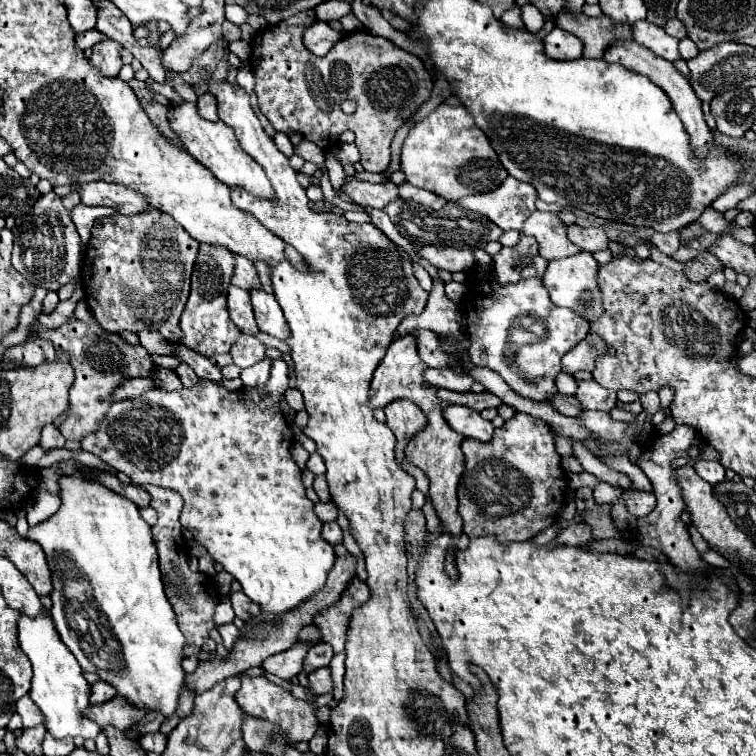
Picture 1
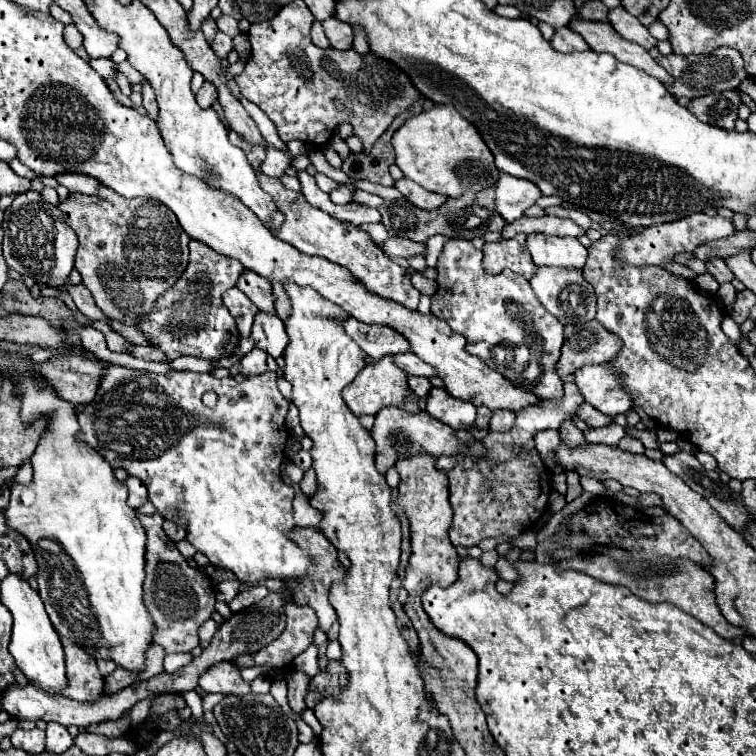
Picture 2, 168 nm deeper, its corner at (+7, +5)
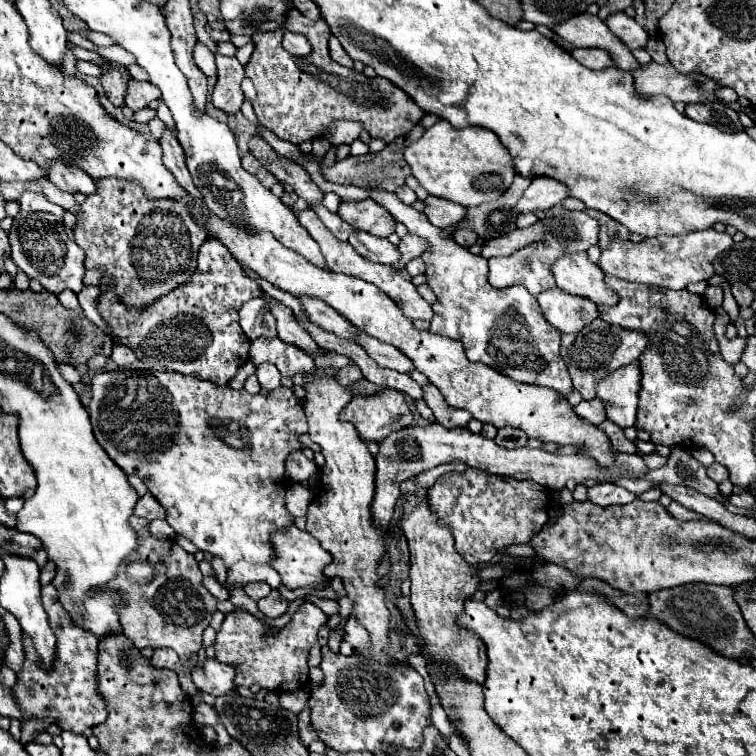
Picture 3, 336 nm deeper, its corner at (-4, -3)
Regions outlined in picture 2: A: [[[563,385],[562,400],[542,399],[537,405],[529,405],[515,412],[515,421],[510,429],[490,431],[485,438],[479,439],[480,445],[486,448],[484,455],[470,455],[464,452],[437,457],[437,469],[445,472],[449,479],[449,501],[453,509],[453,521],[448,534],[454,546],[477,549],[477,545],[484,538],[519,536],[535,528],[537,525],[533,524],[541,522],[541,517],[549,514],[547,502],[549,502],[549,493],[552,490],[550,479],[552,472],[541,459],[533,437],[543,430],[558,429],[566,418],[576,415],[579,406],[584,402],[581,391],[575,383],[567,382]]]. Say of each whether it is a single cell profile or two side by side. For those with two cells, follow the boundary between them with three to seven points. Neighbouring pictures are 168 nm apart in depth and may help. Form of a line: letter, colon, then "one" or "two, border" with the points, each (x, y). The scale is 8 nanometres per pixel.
A: one

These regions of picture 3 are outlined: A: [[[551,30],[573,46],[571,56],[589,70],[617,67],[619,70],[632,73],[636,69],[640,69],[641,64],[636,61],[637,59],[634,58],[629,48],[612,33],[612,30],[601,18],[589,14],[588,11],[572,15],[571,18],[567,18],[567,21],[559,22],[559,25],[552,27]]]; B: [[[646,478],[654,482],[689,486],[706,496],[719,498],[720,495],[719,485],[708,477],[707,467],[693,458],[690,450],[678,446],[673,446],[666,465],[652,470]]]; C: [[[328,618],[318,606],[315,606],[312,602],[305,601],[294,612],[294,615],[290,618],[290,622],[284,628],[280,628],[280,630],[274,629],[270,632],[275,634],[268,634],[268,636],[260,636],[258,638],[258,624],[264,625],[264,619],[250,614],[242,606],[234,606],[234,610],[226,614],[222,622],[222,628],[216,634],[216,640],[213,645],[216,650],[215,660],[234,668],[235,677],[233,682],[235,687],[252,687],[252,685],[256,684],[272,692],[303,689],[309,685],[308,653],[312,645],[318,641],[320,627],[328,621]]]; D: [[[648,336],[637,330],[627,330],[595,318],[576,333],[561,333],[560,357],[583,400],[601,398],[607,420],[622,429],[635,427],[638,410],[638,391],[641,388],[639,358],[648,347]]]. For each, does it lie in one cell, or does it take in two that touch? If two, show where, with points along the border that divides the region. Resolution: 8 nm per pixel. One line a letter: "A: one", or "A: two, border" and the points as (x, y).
A: two, border (573, 49), (575, 47), (602, 47), (608, 53), (615, 66)
B: one
C: one
D: two, border (638, 361), (631, 361), (608, 373), (596, 385), (596, 396)

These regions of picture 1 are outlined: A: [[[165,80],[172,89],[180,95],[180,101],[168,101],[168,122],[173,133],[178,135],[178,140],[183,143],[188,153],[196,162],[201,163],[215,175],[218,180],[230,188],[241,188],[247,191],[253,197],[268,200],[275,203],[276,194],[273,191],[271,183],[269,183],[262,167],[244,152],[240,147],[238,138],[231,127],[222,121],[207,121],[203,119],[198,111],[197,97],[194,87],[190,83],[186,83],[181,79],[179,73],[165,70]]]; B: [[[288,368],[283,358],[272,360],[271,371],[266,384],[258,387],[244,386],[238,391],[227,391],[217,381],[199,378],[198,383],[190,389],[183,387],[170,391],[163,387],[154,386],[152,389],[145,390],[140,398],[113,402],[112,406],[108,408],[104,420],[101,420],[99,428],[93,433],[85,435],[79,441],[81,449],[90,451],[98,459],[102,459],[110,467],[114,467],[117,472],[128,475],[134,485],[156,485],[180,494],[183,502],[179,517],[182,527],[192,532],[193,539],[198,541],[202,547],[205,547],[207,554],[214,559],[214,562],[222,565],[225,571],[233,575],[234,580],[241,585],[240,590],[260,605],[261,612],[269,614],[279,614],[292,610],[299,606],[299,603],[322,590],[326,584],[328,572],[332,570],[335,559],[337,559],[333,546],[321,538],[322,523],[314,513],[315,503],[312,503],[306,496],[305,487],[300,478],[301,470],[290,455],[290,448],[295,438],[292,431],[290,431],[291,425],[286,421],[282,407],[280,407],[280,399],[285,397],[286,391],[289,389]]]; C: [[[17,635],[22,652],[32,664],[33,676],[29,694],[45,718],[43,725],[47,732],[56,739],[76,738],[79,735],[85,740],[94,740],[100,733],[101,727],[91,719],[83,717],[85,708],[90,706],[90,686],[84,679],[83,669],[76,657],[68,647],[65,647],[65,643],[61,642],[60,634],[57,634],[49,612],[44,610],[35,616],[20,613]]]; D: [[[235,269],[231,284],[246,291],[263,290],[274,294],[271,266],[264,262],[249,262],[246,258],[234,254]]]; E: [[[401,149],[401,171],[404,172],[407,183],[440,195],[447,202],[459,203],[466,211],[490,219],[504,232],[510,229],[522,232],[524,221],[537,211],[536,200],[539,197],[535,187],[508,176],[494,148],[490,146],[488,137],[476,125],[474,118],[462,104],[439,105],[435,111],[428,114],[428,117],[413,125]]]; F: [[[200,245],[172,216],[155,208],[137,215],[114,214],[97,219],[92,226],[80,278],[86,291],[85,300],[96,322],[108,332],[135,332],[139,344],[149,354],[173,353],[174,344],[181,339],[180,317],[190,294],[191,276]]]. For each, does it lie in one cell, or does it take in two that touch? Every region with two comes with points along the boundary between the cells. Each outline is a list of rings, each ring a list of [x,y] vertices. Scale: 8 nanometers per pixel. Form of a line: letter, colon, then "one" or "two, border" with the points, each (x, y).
A: one
B: one
C: one
D: two, border (254, 262), (253, 265), (263, 289)
E: two, border (509, 176), (491, 190), (466, 195), (456, 201)
F: two, border (135, 332), (145, 328), (152, 329), (173, 344)

